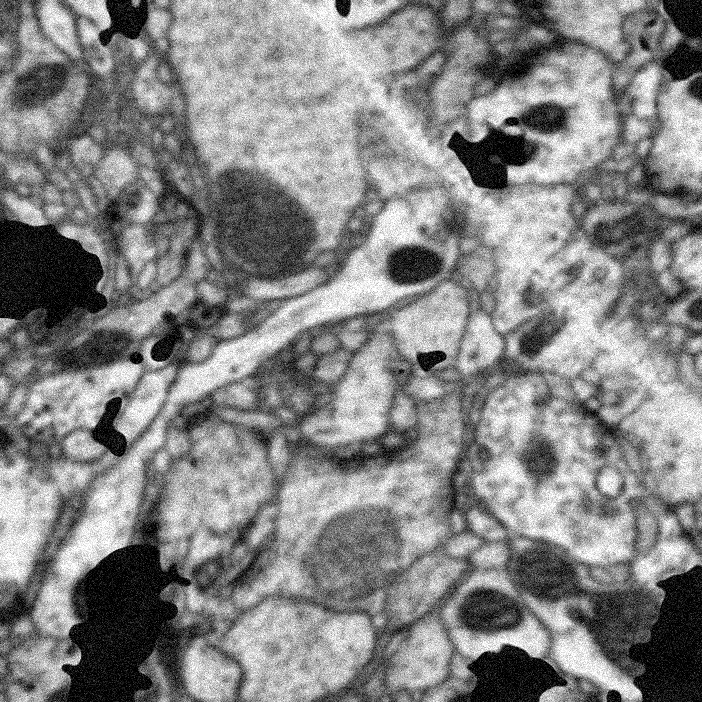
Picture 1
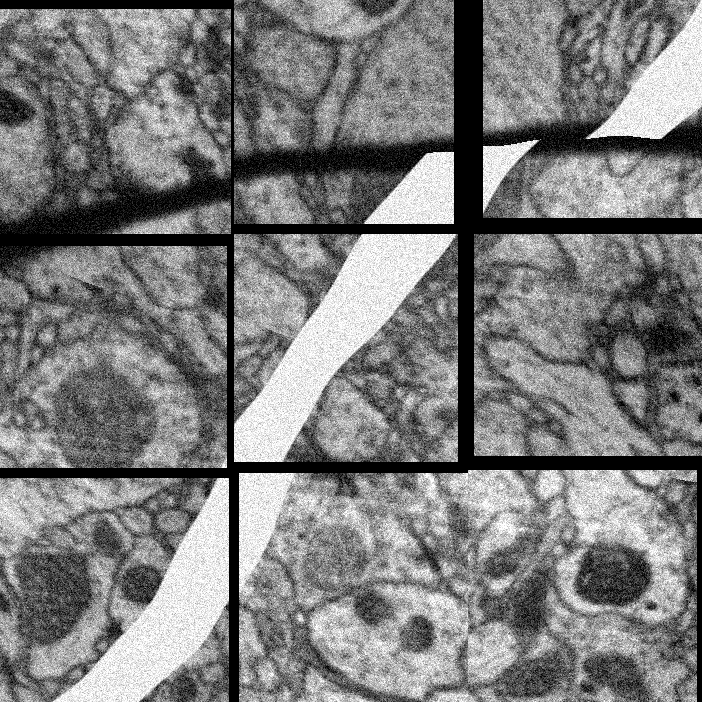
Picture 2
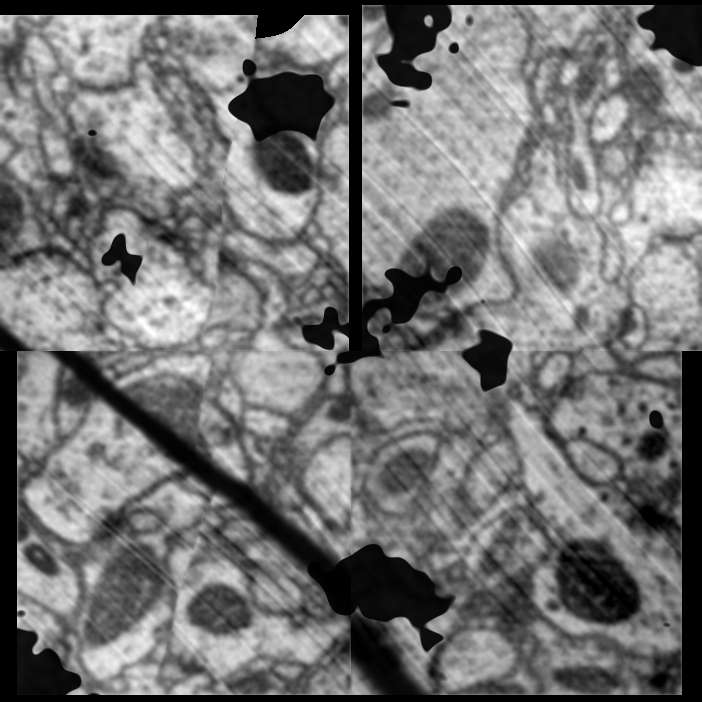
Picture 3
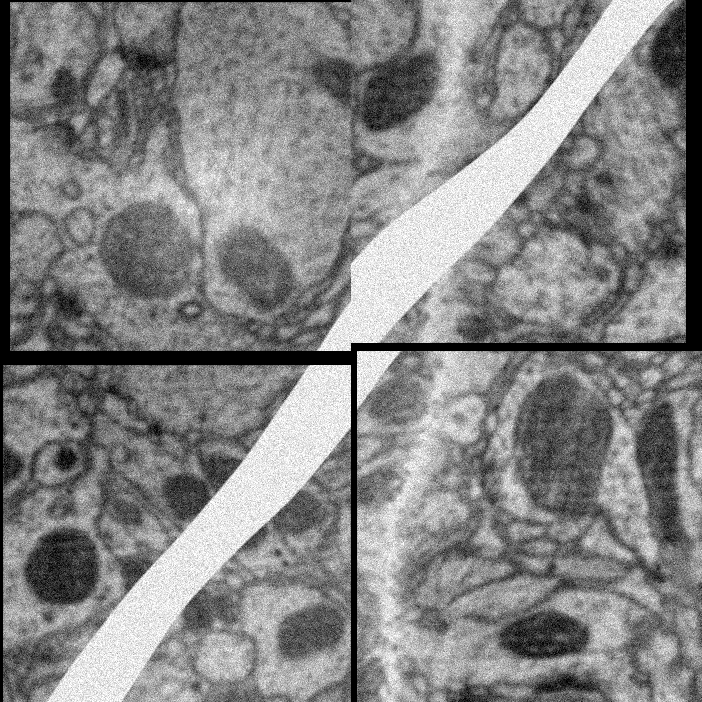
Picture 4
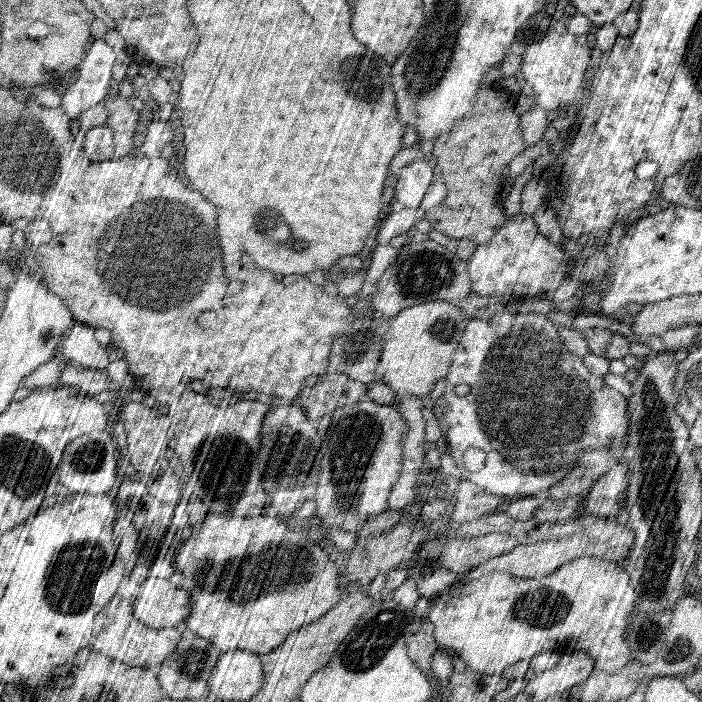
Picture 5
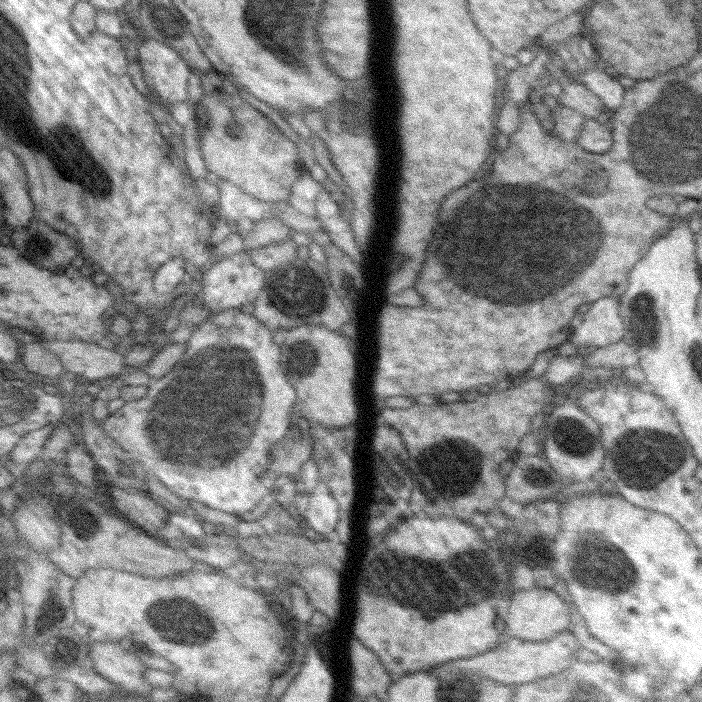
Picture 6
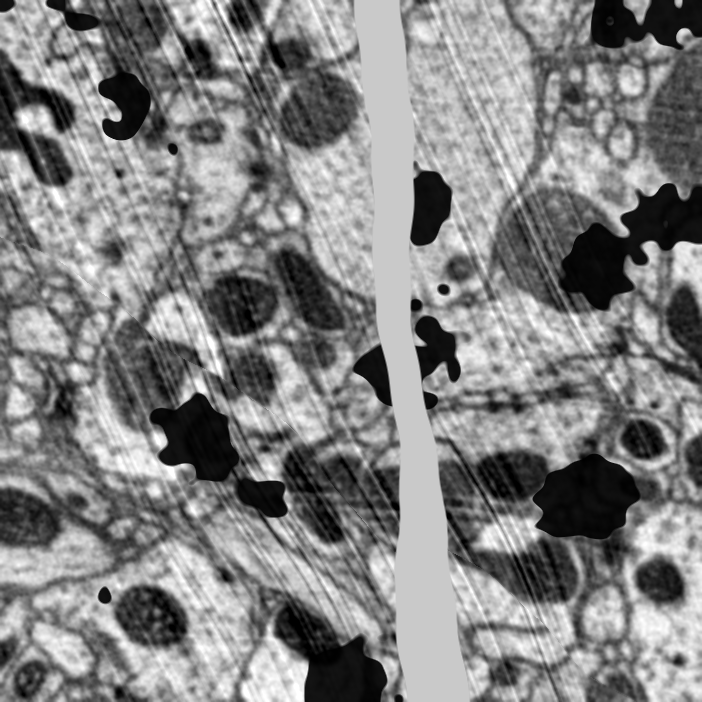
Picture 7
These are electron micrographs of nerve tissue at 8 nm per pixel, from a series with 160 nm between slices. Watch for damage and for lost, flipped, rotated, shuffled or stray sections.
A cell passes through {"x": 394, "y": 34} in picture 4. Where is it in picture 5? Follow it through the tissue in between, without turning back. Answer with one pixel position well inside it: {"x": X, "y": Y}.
{"x": 388, "y": 12}

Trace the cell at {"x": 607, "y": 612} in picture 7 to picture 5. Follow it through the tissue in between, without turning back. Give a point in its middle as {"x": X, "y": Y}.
{"x": 251, "y": 582}

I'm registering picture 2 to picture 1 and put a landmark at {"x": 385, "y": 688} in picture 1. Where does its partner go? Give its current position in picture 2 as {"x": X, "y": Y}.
{"x": 286, "y": 688}

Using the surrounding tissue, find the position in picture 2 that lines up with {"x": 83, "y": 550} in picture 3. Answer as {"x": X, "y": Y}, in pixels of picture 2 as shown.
{"x": 11, "y": 562}

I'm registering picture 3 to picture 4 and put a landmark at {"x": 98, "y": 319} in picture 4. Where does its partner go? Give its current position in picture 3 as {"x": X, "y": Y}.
{"x": 584, "y": 345}

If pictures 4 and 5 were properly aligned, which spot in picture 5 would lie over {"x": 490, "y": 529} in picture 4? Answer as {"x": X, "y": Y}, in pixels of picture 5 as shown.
{"x": 473, "y": 509}

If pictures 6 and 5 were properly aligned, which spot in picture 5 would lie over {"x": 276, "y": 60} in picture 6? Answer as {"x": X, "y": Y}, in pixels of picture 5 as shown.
{"x": 447, "y": 48}

